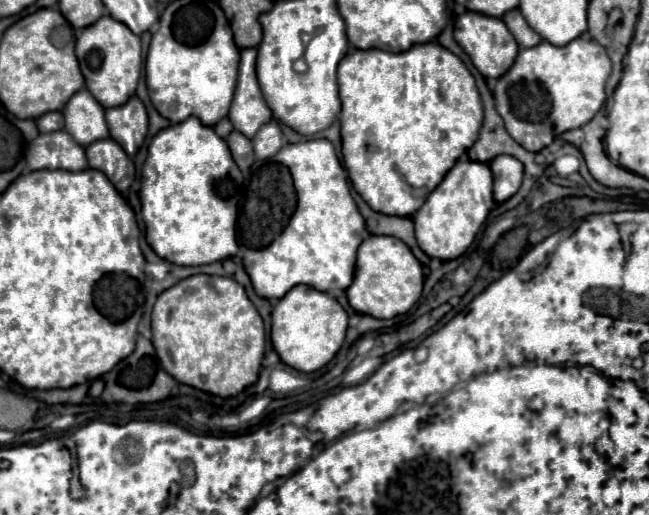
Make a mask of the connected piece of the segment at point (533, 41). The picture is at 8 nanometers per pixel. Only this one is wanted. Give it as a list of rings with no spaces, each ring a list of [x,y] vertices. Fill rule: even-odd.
[[[512,9],[512,11],[504,13],[502,21],[508,25],[510,33],[516,37],[520,47],[532,47],[532,45],[538,45],[542,41],[542,37],[536,31],[530,29],[530,25],[524,21],[524,17],[518,9]]]

